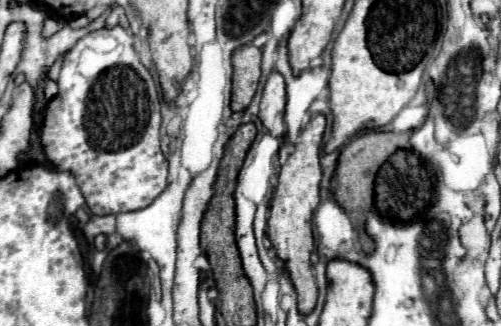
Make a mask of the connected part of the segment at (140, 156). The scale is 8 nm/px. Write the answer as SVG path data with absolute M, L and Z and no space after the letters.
M121 25L87 33L65 55L57 79L59 93L49 101L43 121L43 149L59 171L71 171L93 215L123 213L147 207L167 185L167 159L159 143L161 101L149 69L139 61L131 31Z

